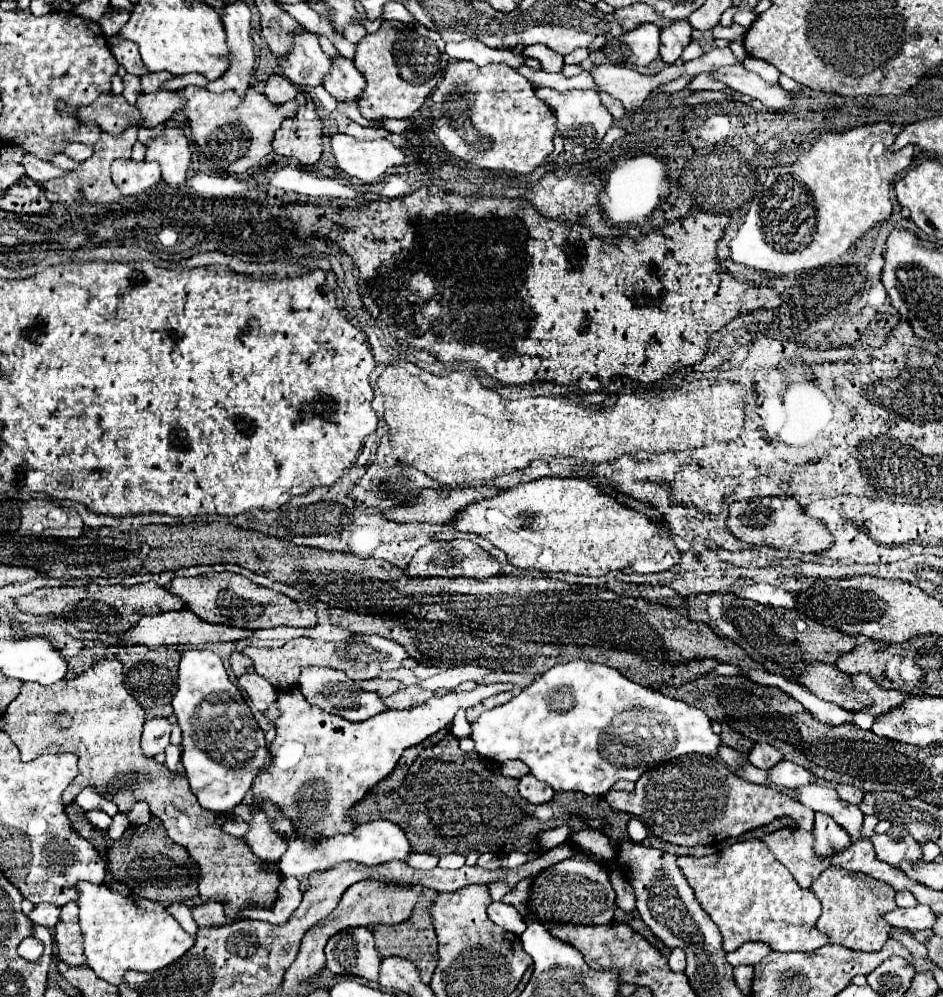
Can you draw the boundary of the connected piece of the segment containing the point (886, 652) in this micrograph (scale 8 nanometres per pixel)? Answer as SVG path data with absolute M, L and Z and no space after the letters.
M866 641L864 645L856 645L852 651L844 653L834 665L850 675L856 673L866 673L870 677L874 677L874 681L880 687L886 689L896 689L902 693L910 693L914 695L916 691L912 689L912 685L908 685L902 677L900 677L900 653L896 653L896 649L888 647L882 641Z

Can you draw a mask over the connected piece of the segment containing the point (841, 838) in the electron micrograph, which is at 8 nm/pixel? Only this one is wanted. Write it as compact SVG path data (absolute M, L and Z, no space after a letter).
M816 813L814 819L814 853L820 859L828 859L852 845L852 839L848 833L832 821L832 817L826 817L824 813Z

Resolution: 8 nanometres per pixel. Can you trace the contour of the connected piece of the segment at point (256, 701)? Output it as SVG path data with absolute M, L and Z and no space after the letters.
M246 673L238 677L240 687L246 691L246 695L250 697L252 705L258 711L266 711L278 697L278 691L258 673Z

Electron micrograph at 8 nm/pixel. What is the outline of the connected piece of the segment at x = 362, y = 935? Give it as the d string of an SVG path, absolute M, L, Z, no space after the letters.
M366 927L344 929L326 945L326 967L332 973L378 981L380 961L382 959L374 947L372 931Z

